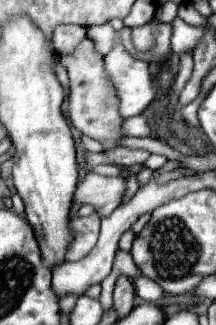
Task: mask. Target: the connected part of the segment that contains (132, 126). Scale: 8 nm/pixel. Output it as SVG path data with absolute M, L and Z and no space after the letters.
M134 116L134 118L128 118L122 126L124 134L128 136L150 136L150 124L146 120L146 116Z

